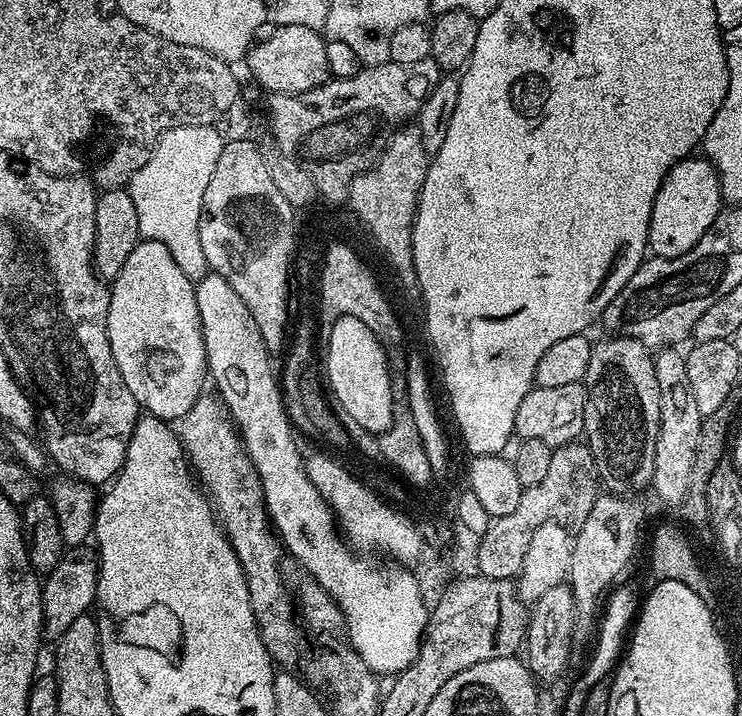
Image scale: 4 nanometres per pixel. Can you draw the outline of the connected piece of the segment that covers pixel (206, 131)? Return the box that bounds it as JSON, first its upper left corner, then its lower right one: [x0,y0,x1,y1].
[126,124,226,282]

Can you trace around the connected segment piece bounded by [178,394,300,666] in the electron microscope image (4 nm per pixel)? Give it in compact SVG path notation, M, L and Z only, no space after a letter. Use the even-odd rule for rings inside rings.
M200 395L186 415L180 417L180 444L197 481L206 489L214 515L234 554L238 554L238 562L246 574L246 586L250 590L250 606L269 656L277 665L292 666L300 652L300 628L296 625L298 612L294 607L293 593L292 596L288 593L284 576L280 573L282 544L269 521L260 479L251 458L244 451L238 429L224 407L224 401L208 395Z

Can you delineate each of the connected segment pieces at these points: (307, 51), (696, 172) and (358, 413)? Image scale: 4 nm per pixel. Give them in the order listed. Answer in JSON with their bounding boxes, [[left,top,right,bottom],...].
[[246,24,328,93],[648,158,725,258],[326,316,392,434]]

